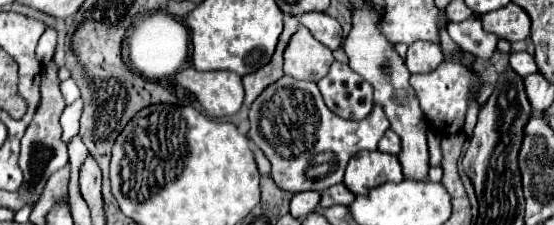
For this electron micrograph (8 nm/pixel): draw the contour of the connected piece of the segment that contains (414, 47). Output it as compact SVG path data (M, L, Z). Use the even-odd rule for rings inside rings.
M415 41L409 45L405 55L405 65L411 73L429 73L433 71L441 61L443 53L437 47L437 43L431 41Z

